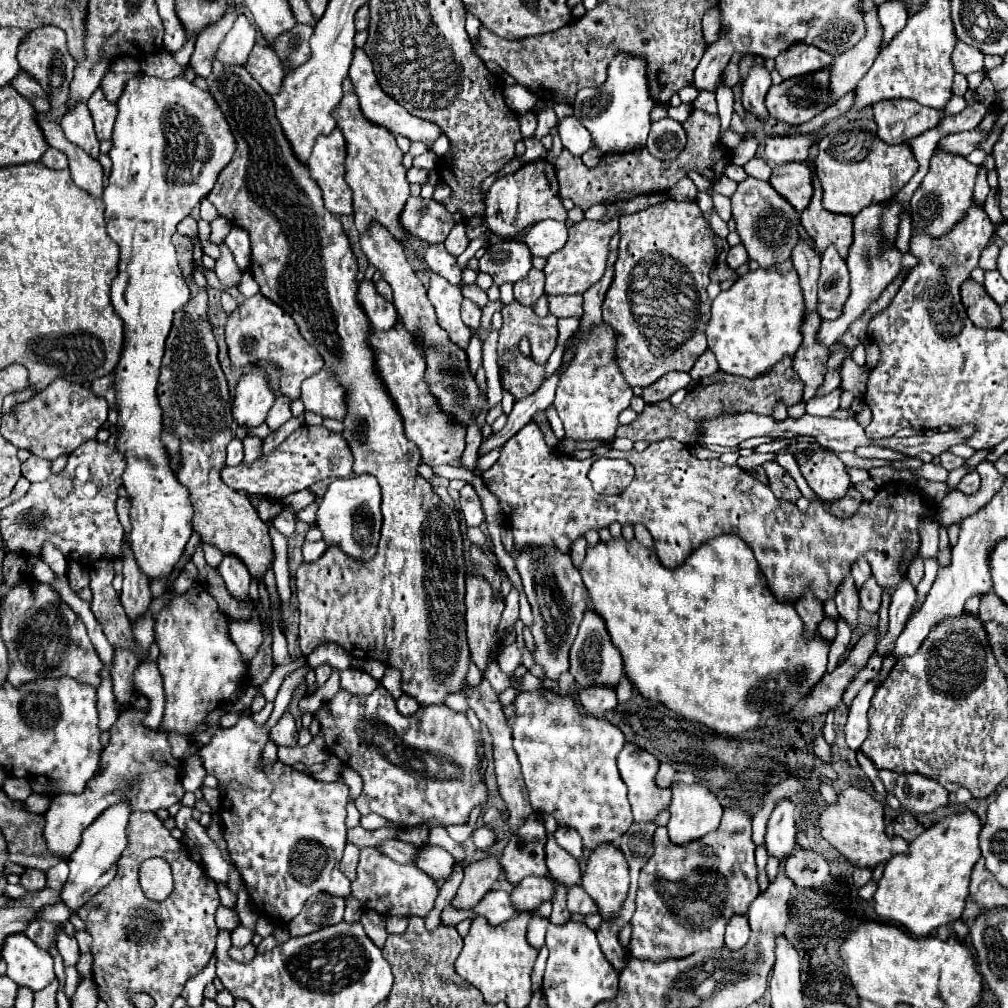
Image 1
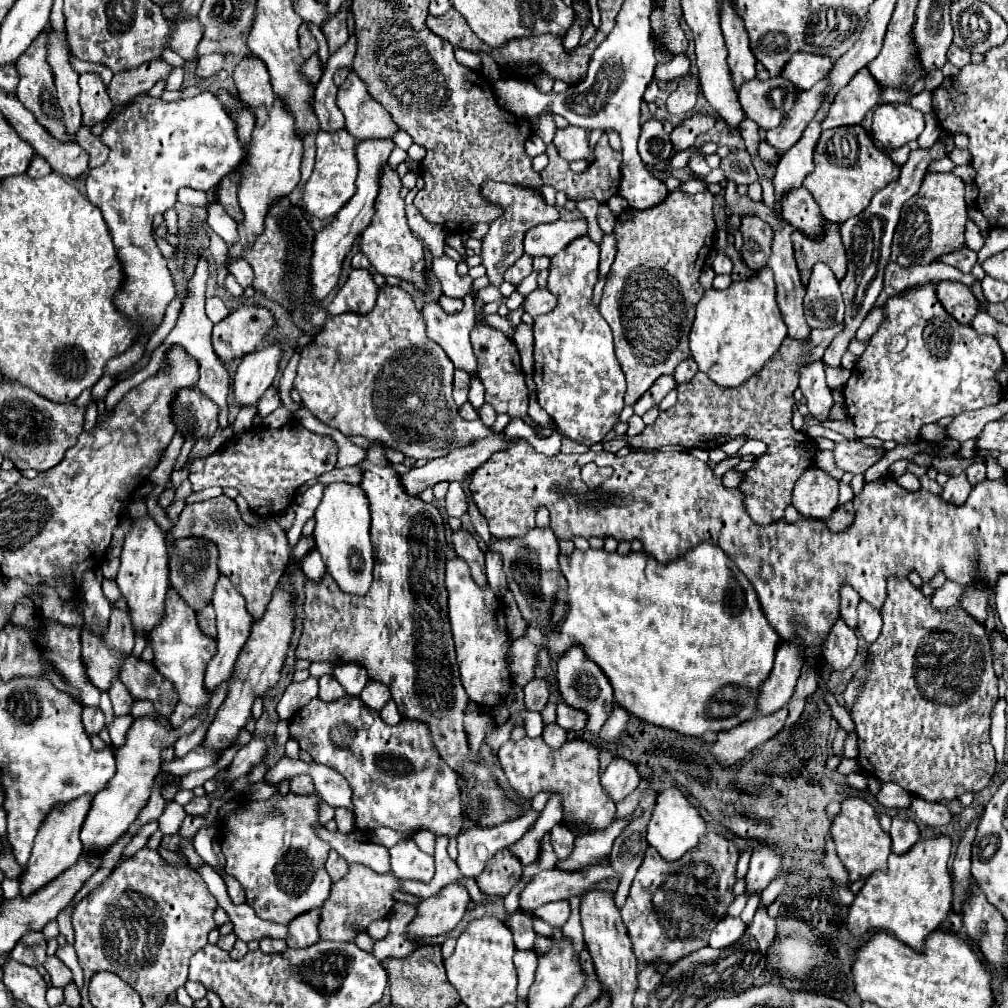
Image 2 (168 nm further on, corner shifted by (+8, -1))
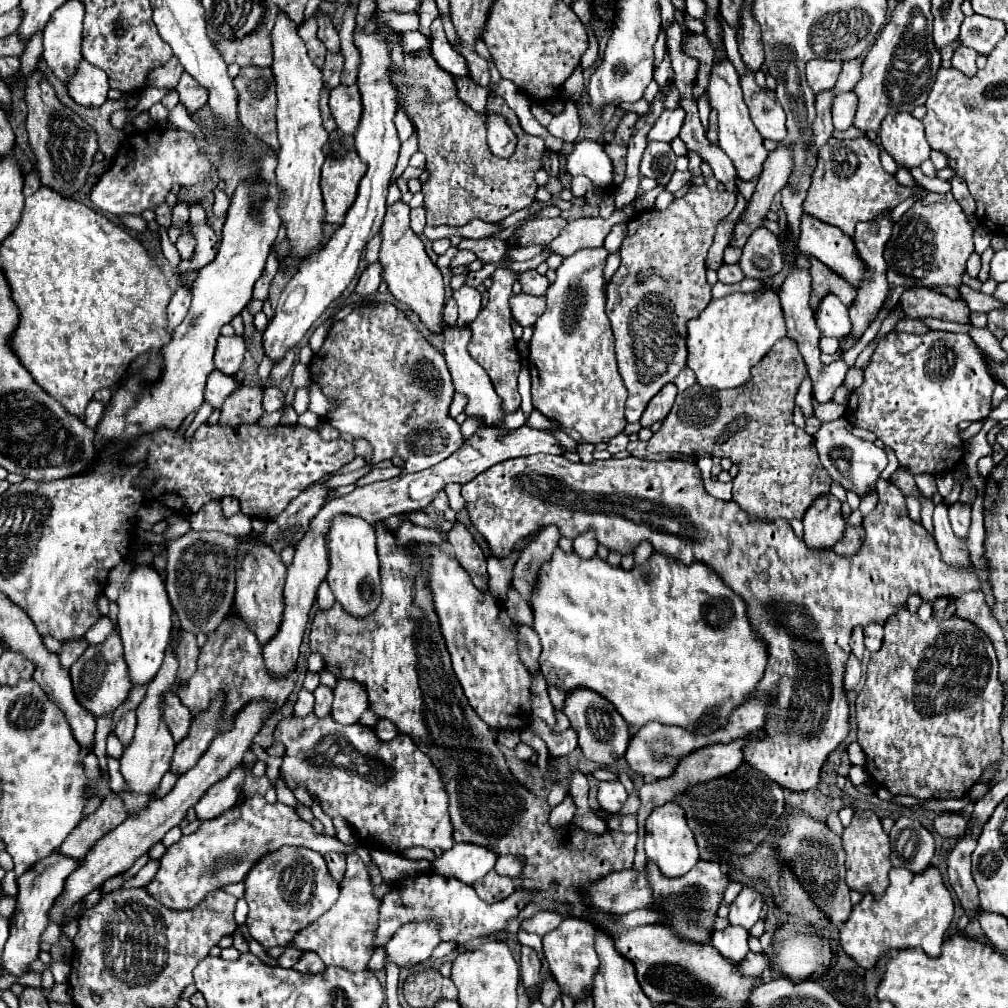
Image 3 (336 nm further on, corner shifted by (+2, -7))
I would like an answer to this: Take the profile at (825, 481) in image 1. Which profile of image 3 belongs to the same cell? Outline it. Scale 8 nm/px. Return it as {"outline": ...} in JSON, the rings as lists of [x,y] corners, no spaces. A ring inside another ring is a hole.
{"outline":[[[832,494],[818,498],[808,508],[804,522],[804,544],[810,550],[830,550],[844,536],[846,522],[840,512],[840,500]]]}

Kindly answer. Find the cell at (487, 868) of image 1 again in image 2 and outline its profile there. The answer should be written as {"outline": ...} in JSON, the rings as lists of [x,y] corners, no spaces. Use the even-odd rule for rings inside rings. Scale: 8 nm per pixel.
{"outline":[[[458,882],[448,884],[438,894],[426,898],[418,906],[418,914],[412,920],[408,932],[416,940],[424,936],[446,934],[452,928],[456,928],[456,924],[462,920],[468,902],[470,902],[470,894],[462,884]]]}

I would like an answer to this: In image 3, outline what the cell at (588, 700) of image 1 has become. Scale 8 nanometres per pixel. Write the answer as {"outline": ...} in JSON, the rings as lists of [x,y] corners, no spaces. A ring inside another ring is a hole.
{"outline":[[[538,718],[530,722],[530,728],[532,728],[532,732],[536,736],[540,736],[546,742],[546,746],[548,746],[548,758],[550,760],[564,758],[564,756],[568,756],[578,746],[576,732],[572,728],[564,730],[564,732],[550,732]]]}

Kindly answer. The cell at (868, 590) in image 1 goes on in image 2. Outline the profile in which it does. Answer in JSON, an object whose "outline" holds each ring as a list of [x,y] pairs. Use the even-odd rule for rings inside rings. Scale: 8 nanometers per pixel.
{"outline":[[[860,602],[858,604],[858,634],[866,640],[866,642],[876,642],[876,638],[880,636],[880,628],[882,628],[882,618],[880,618],[880,610],[876,610],[872,604],[868,602]]]}

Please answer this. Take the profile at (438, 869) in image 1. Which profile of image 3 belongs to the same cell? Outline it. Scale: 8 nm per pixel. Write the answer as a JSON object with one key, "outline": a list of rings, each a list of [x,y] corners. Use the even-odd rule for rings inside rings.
{"outline":[[[422,874],[416,878],[414,884],[416,884],[416,890],[412,890],[414,896],[408,896],[410,906],[406,906],[406,910],[384,910],[384,908],[378,910],[380,918],[376,926],[374,948],[386,946],[386,942],[396,934],[396,930],[410,922],[434,920],[440,928],[442,942],[456,942],[456,946],[464,946],[474,938],[496,936],[500,932],[506,932],[508,920],[518,916],[518,908],[516,908],[516,902],[520,900],[518,892],[496,904],[486,904],[484,900],[480,900],[472,886],[462,884],[460,880],[454,880],[454,878],[444,878],[438,874]]]}

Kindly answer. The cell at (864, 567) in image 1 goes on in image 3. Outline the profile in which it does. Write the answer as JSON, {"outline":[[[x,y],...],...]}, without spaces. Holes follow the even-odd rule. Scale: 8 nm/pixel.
{"outline":[[[854,628],[852,632],[852,638],[850,638],[850,646],[852,646],[852,654],[862,660],[862,654],[864,654],[864,642],[862,642],[862,628]]]}

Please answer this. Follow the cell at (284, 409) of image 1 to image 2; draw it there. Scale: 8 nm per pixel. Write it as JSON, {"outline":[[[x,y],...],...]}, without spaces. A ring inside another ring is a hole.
{"outline":[[[268,388],[268,390],[264,392],[264,398],[260,398],[260,402],[258,402],[258,416],[260,416],[260,418],[266,418],[266,416],[272,414],[278,406],[280,406],[278,392],[276,392],[274,388]]]}

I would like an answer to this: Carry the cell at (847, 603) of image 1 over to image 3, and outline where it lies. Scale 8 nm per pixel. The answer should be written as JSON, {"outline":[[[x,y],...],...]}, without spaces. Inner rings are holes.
{"outline":[[[850,654],[848,658],[848,664],[846,664],[846,676],[844,676],[844,688],[846,690],[852,690],[858,686],[860,682],[860,676],[862,676],[862,670],[860,670],[860,662],[856,660],[856,656]]]}

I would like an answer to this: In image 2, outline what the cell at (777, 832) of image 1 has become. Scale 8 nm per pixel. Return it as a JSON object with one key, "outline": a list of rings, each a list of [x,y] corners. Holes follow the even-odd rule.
{"outline":[[[756,844],[748,874],[746,874],[746,882],[748,882],[746,892],[748,894],[762,892],[768,886],[768,882],[782,872],[780,862],[782,862],[782,854],[774,846]]]}

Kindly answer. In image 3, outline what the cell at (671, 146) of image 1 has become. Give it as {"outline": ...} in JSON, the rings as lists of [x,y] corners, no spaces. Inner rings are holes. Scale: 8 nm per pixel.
{"outline":[[[648,144],[640,162],[640,174],[654,178],[658,184],[666,186],[676,170],[676,156],[670,144]]]}

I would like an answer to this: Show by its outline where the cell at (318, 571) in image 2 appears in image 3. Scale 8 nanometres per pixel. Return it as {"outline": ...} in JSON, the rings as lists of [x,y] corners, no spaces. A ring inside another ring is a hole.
{"outline":[[[322,582],[320,590],[318,590],[318,608],[320,608],[320,610],[328,610],[328,608],[332,608],[332,606],[334,606],[334,596],[332,596],[328,584]]]}

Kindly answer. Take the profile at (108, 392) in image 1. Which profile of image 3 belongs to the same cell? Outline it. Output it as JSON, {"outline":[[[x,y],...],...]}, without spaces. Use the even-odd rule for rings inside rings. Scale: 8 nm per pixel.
{"outline":[[[160,226],[160,228],[158,228],[158,234],[160,234],[160,244],[162,244],[162,252],[164,252],[166,260],[176,268],[178,262],[180,262],[180,254],[178,254],[174,242],[170,242],[170,238],[168,238],[168,234],[166,234],[166,228]]]}

